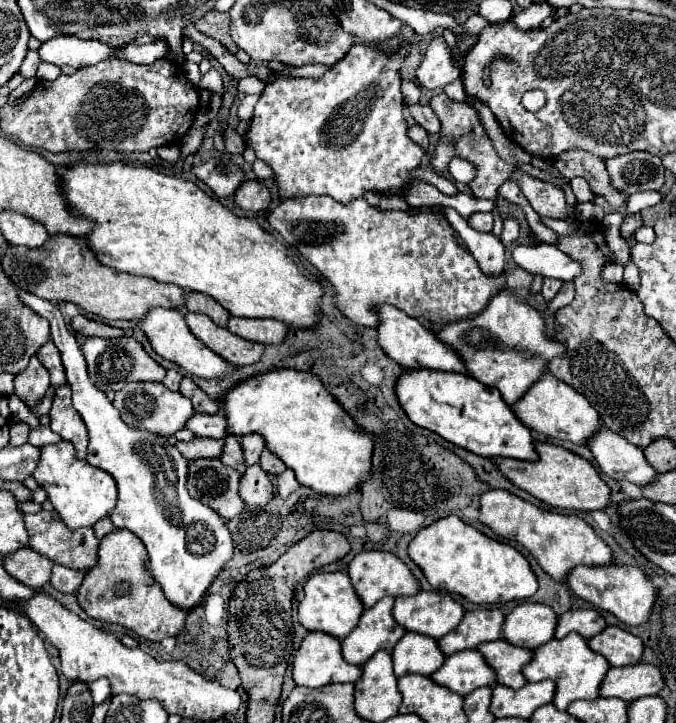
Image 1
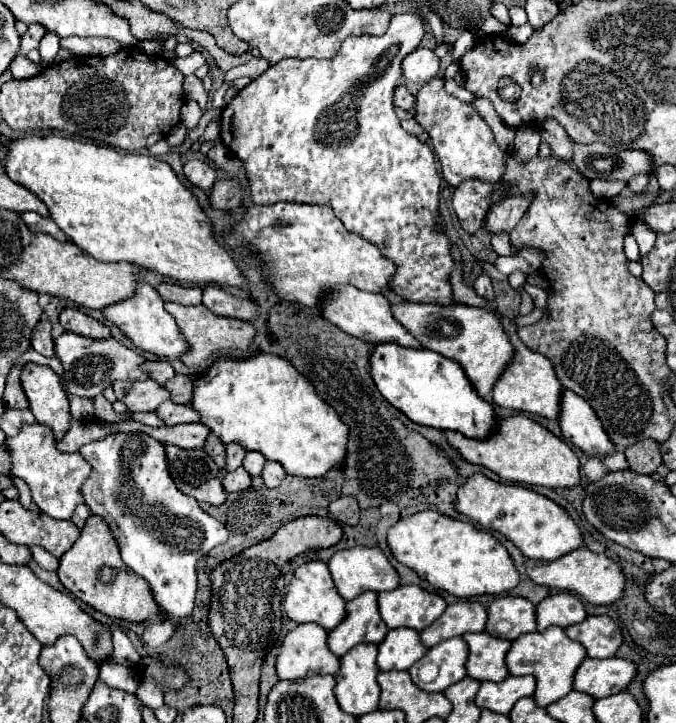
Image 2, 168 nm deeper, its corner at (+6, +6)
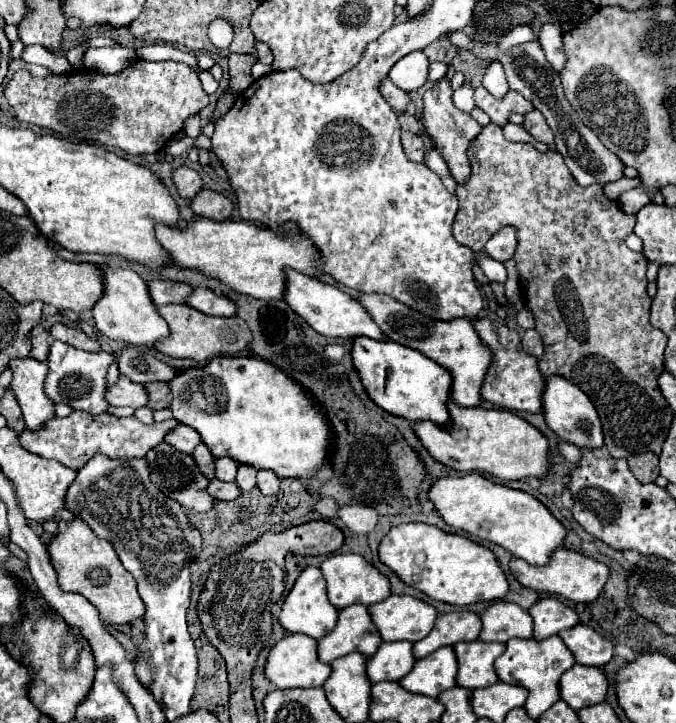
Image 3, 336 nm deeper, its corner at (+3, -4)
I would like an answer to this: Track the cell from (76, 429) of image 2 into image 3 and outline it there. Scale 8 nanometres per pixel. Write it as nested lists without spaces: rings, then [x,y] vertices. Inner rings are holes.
[[[72,410],[66,418],[50,418],[46,426],[40,428],[40,432],[24,428],[24,432],[20,434],[20,446],[28,448],[32,454],[40,454],[42,458],[54,458],[68,468],[80,470],[94,454],[104,454],[108,458],[144,458],[146,452],[152,446],[160,444],[174,426],[178,426],[174,418],[166,422],[142,424],[134,416],[118,418],[108,412],[92,416],[88,412]]]

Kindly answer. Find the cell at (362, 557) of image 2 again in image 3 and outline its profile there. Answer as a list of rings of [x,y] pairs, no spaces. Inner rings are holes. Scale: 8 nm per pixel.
[[[334,554],[330,558],[326,558],[320,566],[322,576],[326,580],[326,590],[328,590],[328,600],[334,608],[342,610],[346,606],[352,604],[376,604],[382,602],[390,596],[390,582],[384,574],[380,574],[372,564],[364,562],[362,556],[358,554]]]

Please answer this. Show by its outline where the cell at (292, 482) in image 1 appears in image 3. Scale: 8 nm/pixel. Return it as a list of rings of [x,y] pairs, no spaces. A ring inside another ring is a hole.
[[[258,470],[258,474],[256,474],[256,486],[260,488],[260,492],[264,496],[272,496],[272,494],[278,492],[280,478],[272,470]]]

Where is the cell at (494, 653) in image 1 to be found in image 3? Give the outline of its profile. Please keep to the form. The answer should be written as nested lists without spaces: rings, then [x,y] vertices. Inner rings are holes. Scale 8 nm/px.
[[[458,642],[454,646],[456,658],[458,658],[458,674],[456,674],[456,684],[464,686],[468,690],[476,688],[486,688],[498,682],[498,676],[494,672],[494,662],[496,658],[506,650],[504,644],[500,642]]]

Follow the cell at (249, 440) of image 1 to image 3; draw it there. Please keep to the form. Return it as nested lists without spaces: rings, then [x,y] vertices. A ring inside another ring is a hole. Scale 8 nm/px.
[[[216,458],[216,478],[222,482],[234,482],[238,466],[240,464],[232,458]]]

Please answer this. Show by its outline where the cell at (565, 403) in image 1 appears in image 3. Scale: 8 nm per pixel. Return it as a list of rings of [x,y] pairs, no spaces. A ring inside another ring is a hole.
[[[480,318],[474,322],[474,328],[480,336],[480,342],[490,348],[492,362],[486,372],[482,384],[482,398],[506,408],[506,410],[526,410],[526,412],[542,412],[542,390],[544,390],[544,376],[538,370],[538,360],[526,354],[520,346],[520,336],[516,330],[492,320]]]

